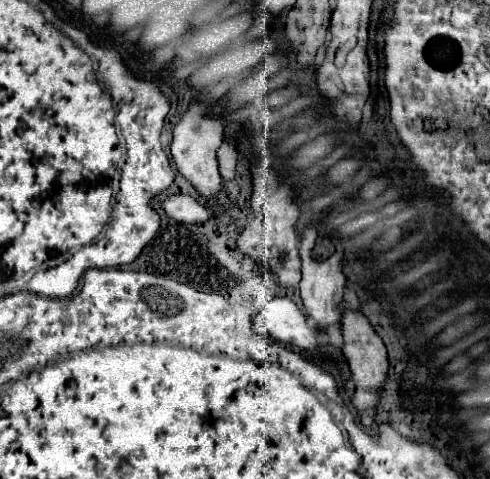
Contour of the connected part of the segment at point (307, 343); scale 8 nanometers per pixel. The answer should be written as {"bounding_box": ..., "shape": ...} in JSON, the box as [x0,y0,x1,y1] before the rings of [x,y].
{"bounding_box":[254,298,318,350],"shape":[[[272,298],[254,318],[254,330],[274,340],[312,350],[318,346],[318,326],[310,326],[302,310],[290,298]]]}

